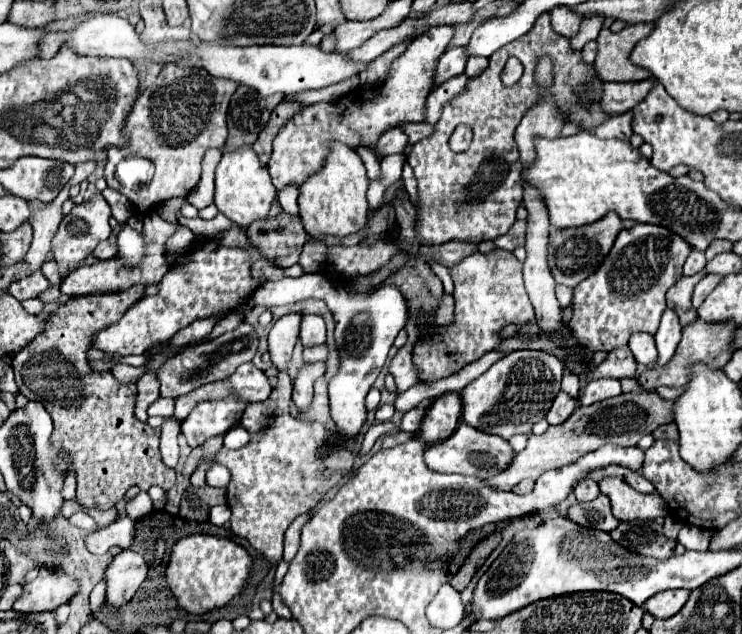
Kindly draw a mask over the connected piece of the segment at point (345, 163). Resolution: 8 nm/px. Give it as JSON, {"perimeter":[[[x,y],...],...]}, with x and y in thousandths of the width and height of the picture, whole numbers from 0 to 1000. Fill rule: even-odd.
{"perimeter":[[[445,222],[442,238],[445,241],[434,267],[404,292],[404,308],[402,308],[410,361],[423,377],[431,377],[434,371],[466,374],[472,368],[480,368],[485,358],[491,358],[496,345],[496,320],[493,320],[496,279],[488,251],[474,232],[456,222]]]}

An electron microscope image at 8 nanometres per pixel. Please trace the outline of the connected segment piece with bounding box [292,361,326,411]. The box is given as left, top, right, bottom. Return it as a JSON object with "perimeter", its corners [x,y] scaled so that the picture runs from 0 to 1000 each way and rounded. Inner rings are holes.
{"perimeter":[[[410,573],[396,598],[396,617],[394,617],[394,632],[396,639],[410,648],[418,636],[420,636],[420,623],[423,623],[423,601],[437,591],[439,576],[437,573]]]}

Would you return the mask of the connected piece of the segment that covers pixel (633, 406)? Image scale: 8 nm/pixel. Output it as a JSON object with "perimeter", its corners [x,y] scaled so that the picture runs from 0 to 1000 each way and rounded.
{"perimeter":[[[854,617],[854,620],[838,620],[827,629],[817,629],[811,636],[801,636],[795,642],[776,642],[774,651],[755,670],[739,674],[730,686],[714,686],[709,708],[698,711],[687,733],[677,740],[677,746],[668,746],[666,752],[652,756],[663,771],[679,771],[687,774],[695,762],[706,756],[722,759],[733,743],[752,740],[760,733],[774,730],[787,715],[803,711],[809,702],[827,699],[838,705],[852,705],[860,699],[860,692],[871,683],[879,683],[887,670],[906,664],[906,636],[889,629],[884,620],[876,617]]]}

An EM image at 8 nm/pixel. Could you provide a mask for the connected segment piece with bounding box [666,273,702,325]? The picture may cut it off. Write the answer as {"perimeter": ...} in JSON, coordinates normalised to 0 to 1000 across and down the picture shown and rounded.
{"perimeter":[[[933,434],[933,437],[916,437],[908,453],[900,456],[898,462],[898,472],[900,472],[900,484],[911,491],[911,497],[916,500],[916,509],[919,513],[927,513],[933,509],[941,497],[938,497],[938,487],[933,484],[930,478],[930,468],[933,468],[933,456],[935,450],[946,440],[946,434]]]}

